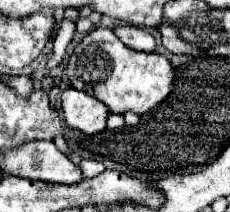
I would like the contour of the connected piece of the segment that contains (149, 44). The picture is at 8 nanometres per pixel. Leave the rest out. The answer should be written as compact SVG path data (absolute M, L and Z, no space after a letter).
M123 25L123 27L117 27L115 33L117 33L119 39L123 39L123 43L129 49L137 49L137 51L145 51L145 53L155 51L155 37L149 31L141 29L141 27L135 29L135 27Z

